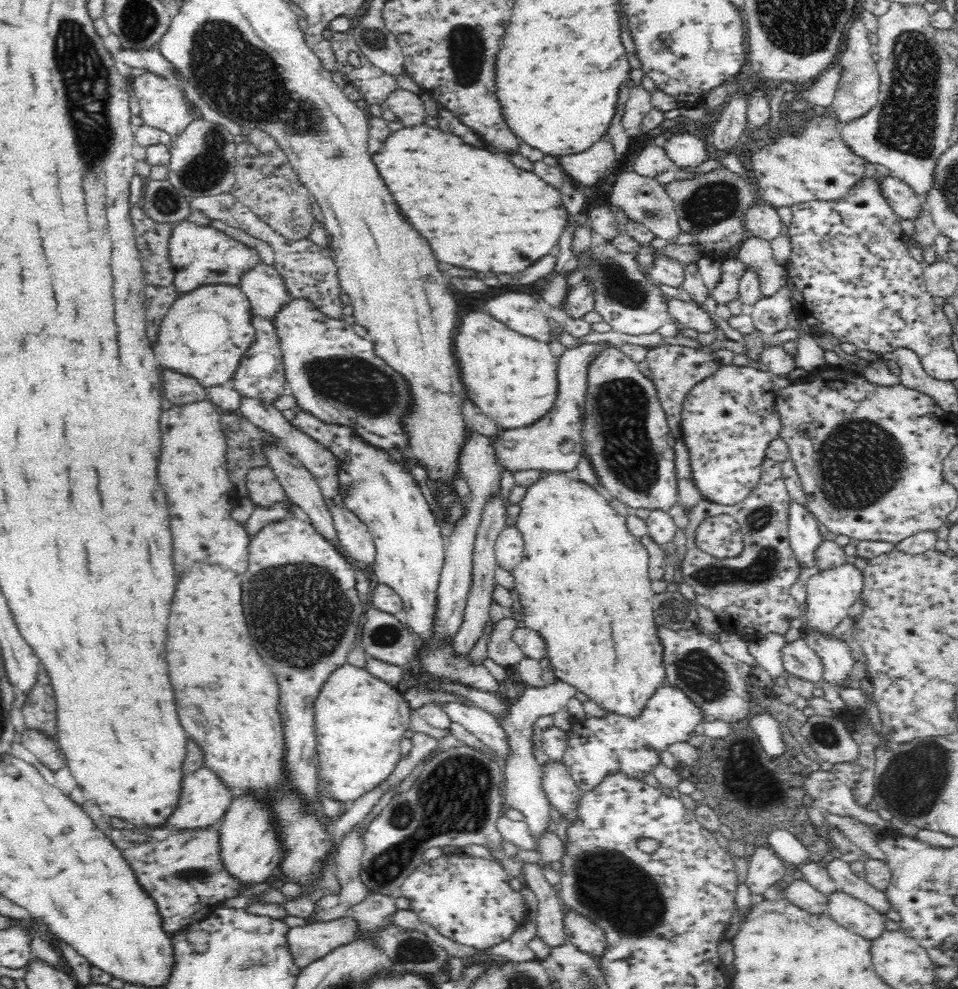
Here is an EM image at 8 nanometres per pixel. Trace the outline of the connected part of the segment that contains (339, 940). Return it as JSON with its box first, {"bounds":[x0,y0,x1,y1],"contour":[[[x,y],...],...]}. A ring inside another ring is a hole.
{"bounds":[288,915,363,968],"contour":[[[348,915],[292,927],[288,937],[292,955],[296,957],[295,963],[300,968],[363,938],[360,921]]]}

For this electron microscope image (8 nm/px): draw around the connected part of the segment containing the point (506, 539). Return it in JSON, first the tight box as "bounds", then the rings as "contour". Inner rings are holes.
{"bounds":[495,526,525,572],"contour":[[[513,526],[502,528],[495,543],[495,557],[498,566],[510,572],[524,558],[525,543],[520,529]]]}

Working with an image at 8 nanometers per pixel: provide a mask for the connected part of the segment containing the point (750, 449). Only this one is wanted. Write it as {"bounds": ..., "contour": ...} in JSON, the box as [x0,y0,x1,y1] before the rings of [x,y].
{"bounds":[682,363,780,505],"contour":[[[733,363],[721,365],[714,376],[698,382],[690,390],[682,410],[682,440],[688,447],[693,478],[700,493],[708,501],[733,505],[744,500],[760,479],[760,468],[765,460],[766,446],[779,437],[780,420],[773,408],[776,387],[771,373],[756,370],[750,366],[736,366]]]}

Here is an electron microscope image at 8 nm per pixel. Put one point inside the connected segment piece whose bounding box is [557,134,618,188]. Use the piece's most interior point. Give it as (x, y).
(585, 168)

